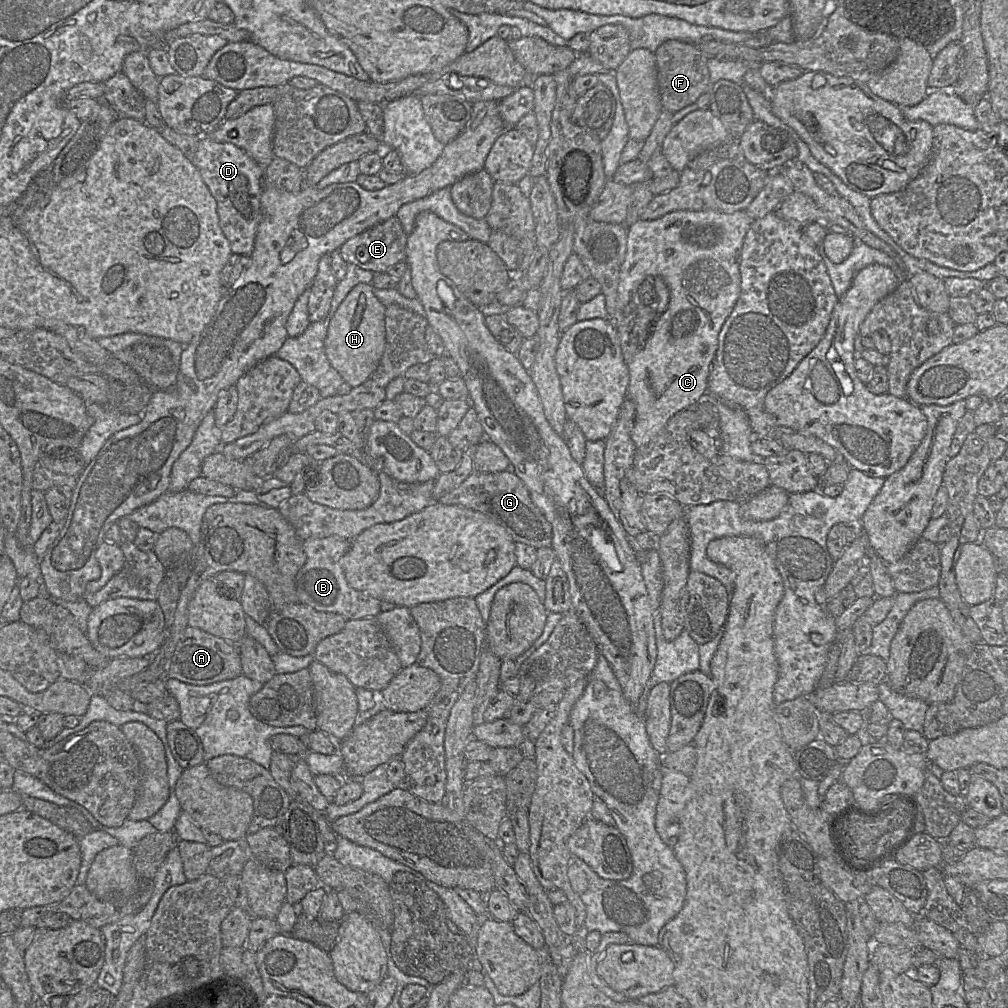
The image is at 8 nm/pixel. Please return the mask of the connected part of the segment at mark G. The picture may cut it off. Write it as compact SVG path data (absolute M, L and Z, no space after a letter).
M473 471L461 485L447 492L437 502L445 505L462 505L482 512L503 526L515 542L528 544L535 548L552 547L551 523L532 501L525 483L512 472Z

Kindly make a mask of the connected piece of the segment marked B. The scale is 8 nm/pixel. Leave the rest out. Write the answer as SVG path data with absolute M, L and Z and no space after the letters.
M336 536L303 541L307 560L295 580L299 603L317 611L341 614L347 620L376 617L381 612L380 600L353 589L347 583L342 568L342 557L350 549L352 541Z

